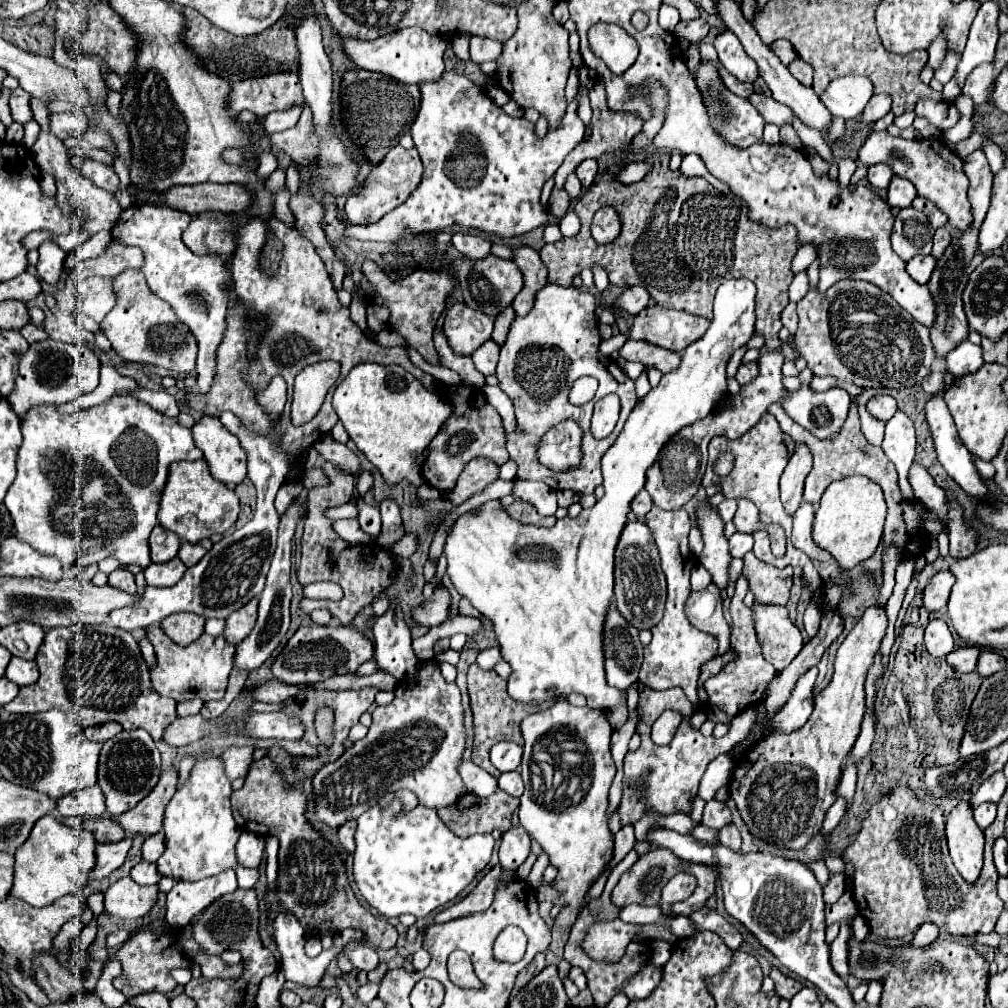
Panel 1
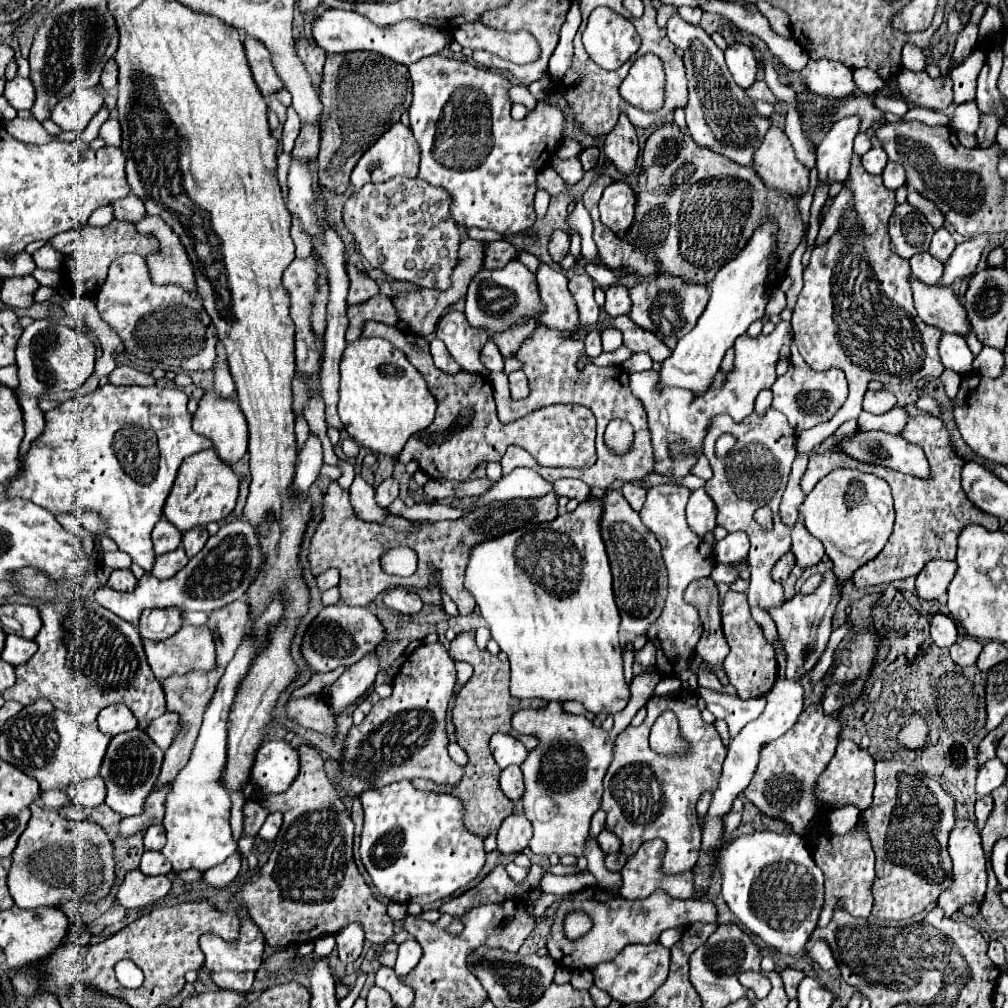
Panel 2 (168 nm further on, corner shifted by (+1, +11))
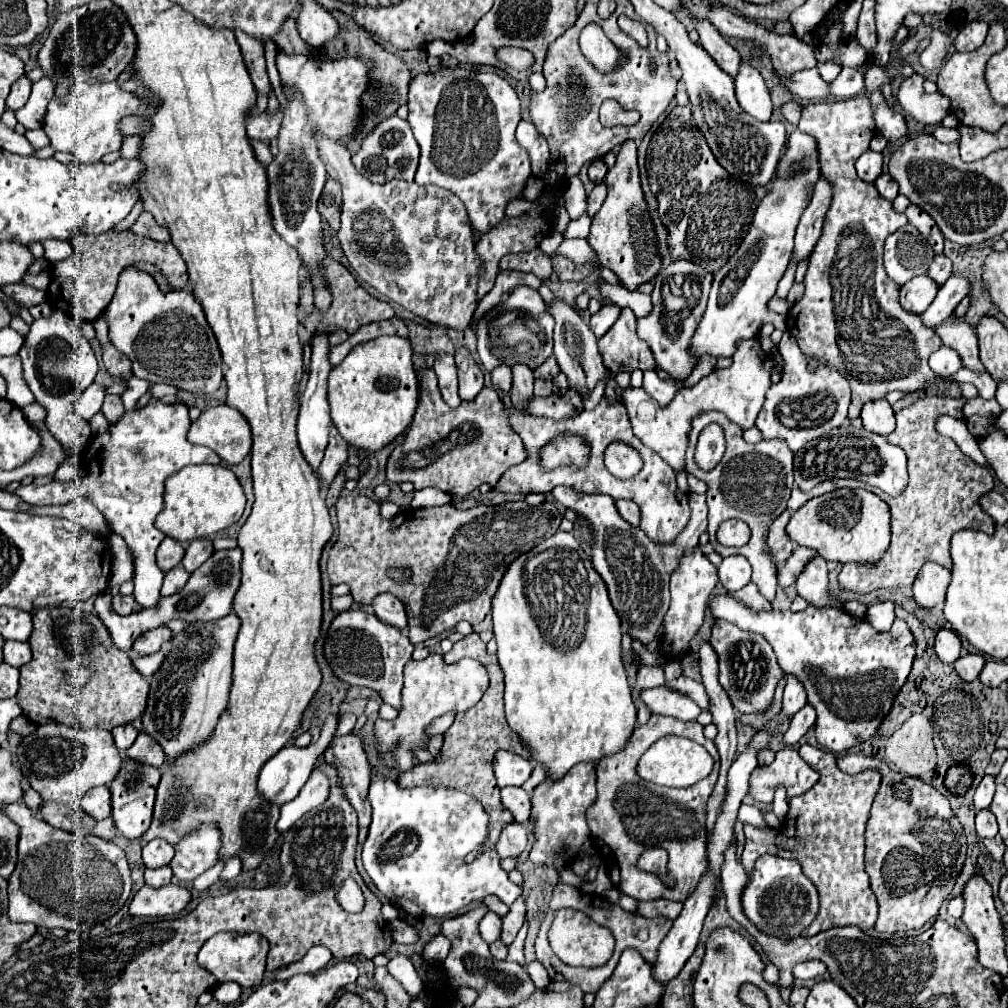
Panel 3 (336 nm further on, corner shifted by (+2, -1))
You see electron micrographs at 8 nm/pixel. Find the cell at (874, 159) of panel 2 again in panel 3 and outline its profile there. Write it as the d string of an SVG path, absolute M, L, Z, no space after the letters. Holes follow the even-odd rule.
M866 151L862 157L858 157L856 171L858 171L860 179L874 183L876 177L882 173L882 155L874 153L874 151Z

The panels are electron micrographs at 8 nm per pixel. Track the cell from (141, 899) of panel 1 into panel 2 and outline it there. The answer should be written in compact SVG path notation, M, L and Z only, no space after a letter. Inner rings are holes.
M133 869L125 875L123 883L117 891L117 903L125 909L139 909L155 903L157 899L165 897L171 889L171 883L165 875L147 877L139 869Z

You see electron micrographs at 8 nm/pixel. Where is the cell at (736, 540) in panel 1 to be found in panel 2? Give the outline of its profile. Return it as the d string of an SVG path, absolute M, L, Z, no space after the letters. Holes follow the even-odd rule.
M743 531L737 533L729 533L725 539L715 543L715 555L717 555L717 563L739 563L743 559L747 559L747 551L749 551L749 539Z

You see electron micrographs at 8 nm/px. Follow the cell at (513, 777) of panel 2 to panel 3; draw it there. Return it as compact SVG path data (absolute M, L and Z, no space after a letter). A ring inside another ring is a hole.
M504 787L502 789L502 803L506 809L510 809L510 813L514 815L516 823L526 823L530 817L530 797L522 787Z

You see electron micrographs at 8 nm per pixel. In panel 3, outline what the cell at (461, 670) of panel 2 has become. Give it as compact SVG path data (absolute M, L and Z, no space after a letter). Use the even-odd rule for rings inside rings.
M448 713L448 715L442 715L442 717L434 719L434 723L428 725L426 735L430 735L430 737L434 737L434 735L442 735L442 733L452 725L452 721L454 721L454 713Z

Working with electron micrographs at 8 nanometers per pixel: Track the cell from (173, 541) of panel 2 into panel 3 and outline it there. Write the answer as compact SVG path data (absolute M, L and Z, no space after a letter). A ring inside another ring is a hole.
M166 537L162 541L162 547L158 547L158 553L156 553L158 567L164 573L168 573L172 567L176 567L182 561L182 557L184 557L184 547L178 541L170 539L170 537Z

